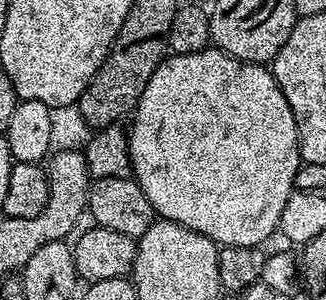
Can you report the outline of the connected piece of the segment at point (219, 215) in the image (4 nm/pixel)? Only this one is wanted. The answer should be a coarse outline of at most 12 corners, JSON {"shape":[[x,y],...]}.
{"shape":[[166,56],[128,130],[158,218],[278,232],[302,167],[264,64]]}

